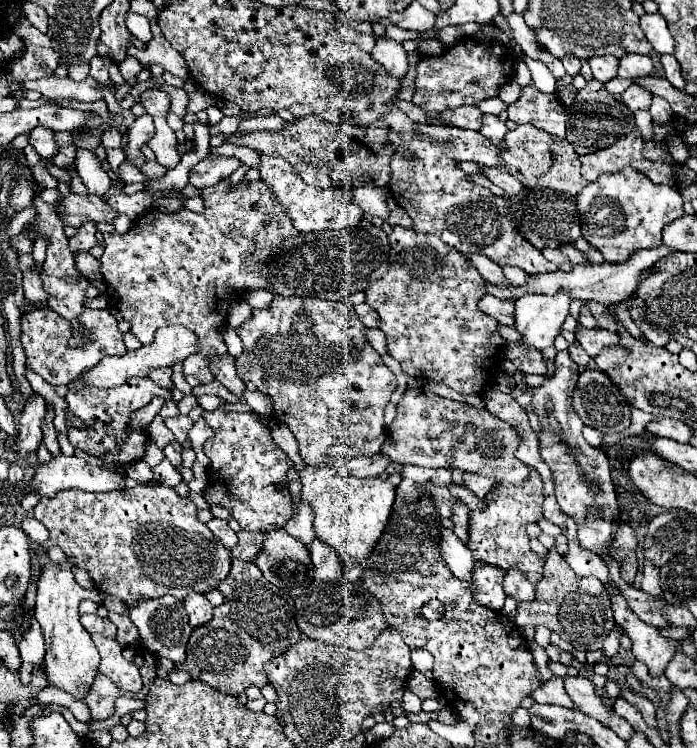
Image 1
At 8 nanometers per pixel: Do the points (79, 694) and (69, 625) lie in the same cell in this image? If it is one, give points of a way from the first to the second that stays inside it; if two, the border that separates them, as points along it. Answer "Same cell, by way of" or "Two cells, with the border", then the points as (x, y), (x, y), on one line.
Same cell, by way of (74, 691), (79, 648)

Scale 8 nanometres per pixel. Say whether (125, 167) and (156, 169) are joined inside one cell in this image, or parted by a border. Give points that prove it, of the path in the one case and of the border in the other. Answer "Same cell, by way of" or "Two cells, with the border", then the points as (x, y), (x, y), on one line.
Two cells, with the border (138, 167), (138, 170), (140, 170), (140, 172), (146, 177), (147, 181)

